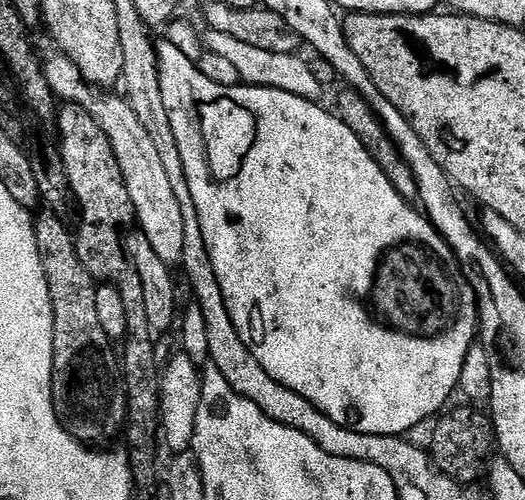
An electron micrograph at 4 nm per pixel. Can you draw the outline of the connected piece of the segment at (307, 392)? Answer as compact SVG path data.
M168 39L158 44L157 50L160 94L168 110L168 122L172 122L172 134L176 134L176 146L180 146L180 162L184 162L184 174L199 216L204 246L223 291L224 306L252 358L256 358L280 386L296 390L296 394L312 402L320 414L360 434L401 437L410 434L406 432L424 423L429 416L437 417L450 404L450 395L459 391L460 372L468 350L476 344L480 332L478 299L443 236L417 207L406 205L405 198L394 189L393 182L382 173L381 166L374 161L377 159L363 146L360 138L356 138L337 115L326 113L319 103L305 101L284 90L255 88L243 82L222 86L202 74L197 63L189 61Z

